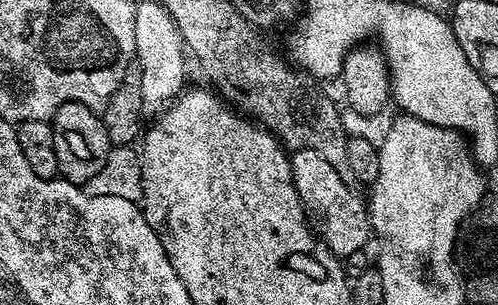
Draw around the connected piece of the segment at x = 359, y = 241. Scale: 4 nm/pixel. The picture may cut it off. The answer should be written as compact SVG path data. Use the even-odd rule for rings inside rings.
M297 149L290 158L293 184L303 204L303 214L327 250L342 259L364 248L368 244L367 236L370 238L373 233L367 201L359 198L349 182L337 175L333 163L328 163L325 155L317 155L312 149Z

